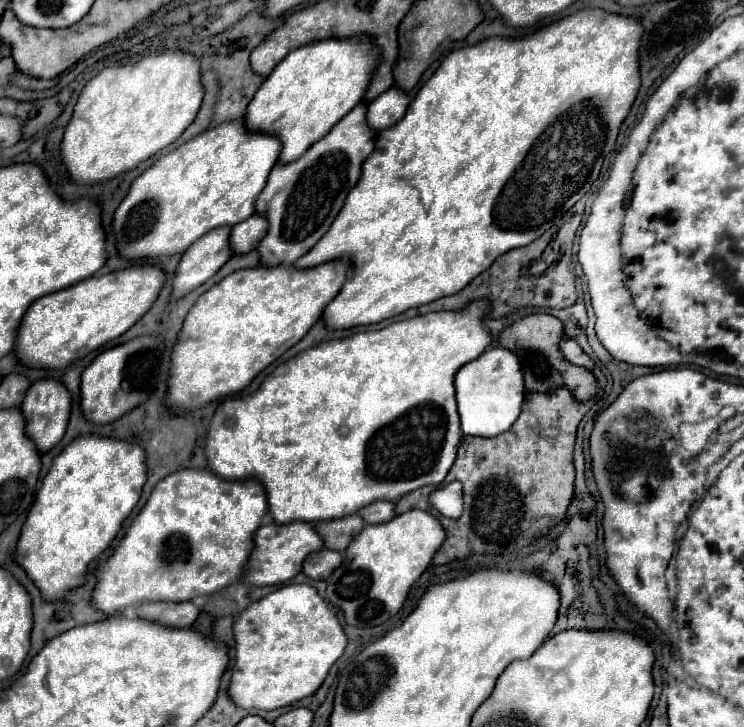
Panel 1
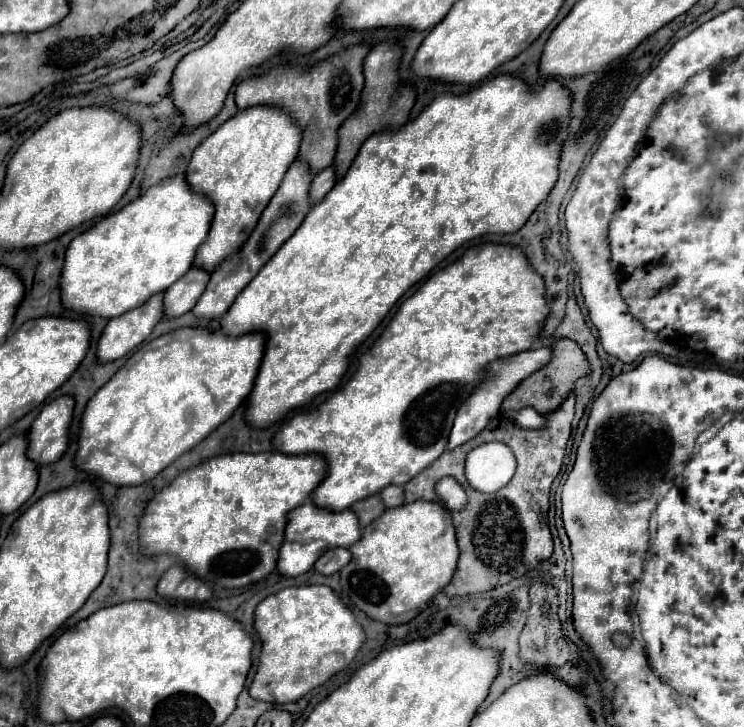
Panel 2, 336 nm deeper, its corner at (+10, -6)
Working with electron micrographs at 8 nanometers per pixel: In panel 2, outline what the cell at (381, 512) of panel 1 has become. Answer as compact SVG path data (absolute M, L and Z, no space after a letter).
M389 485L387 489L381 491L381 499L383 499L383 503L385 503L387 509L391 509L391 507L401 507L401 505L403 505L403 487Z

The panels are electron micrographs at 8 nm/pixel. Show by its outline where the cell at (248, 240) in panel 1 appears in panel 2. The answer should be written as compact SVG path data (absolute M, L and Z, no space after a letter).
M193 265L189 269L189 273L185 273L185 277L181 277L181 281L177 281L177 285L173 285L173 289L165 291L165 317L179 317L187 311L193 309L193 305L199 301L201 293L205 291L205 285L209 283L211 273Z

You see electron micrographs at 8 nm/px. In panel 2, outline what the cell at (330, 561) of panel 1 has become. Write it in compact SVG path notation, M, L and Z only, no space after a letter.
M337 547L337 549L325 551L325 553L315 561L315 567L313 567L313 569L315 569L317 573L321 573L321 575L333 575L333 573L341 571L349 561L351 561L349 549Z

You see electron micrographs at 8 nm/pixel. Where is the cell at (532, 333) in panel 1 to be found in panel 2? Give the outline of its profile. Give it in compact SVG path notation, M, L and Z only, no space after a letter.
M557 339L551 345L551 361L549 361L549 365L545 365L545 369L539 369L537 373L533 373L525 381L521 381L519 387L511 395L507 395L507 399L503 401L501 409L503 411L509 411L509 409L533 407L541 415L551 413L551 411L555 411L565 401L565 397L573 389L575 381L579 377L587 375L587 373L589 373L589 365L587 365L587 359L581 353L579 345L575 341L569 341L569 339Z

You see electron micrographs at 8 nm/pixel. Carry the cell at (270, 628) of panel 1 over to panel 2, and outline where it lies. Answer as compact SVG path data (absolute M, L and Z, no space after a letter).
M327 585L287 587L275 595L265 597L255 609L253 625L261 639L261 653L259 653L257 673L249 687L249 695L257 701L267 701L277 705L301 699L311 689L323 685L331 675L343 671L355 659L359 647L365 641L365 633L361 625L355 621L355 615Z

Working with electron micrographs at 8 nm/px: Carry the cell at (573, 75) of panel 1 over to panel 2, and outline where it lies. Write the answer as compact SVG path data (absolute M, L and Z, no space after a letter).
M499 73L493 79L481 83L479 87L467 91L467 93L441 93L437 95L413 121L407 121L403 127L391 131L379 131L365 145L361 147L359 155L355 157L353 165L349 167L347 175L335 183L335 187L325 195L321 203L313 207L309 217L305 217L301 229L293 233L289 241L269 259L269 263L257 273L257 277L239 293L231 309L221 319L221 329L227 335L239 335L239 333L251 333L255 329L261 329L261 333L267 333L267 349L265 357L261 361L255 387L249 395L249 407L247 407L247 421L255 427L267 427L281 415L285 415L289 409L307 403L315 395L333 389L339 383L339 377L347 369L347 357L359 345L363 339L369 337L369 333L381 323L381 319L389 313L389 309L399 301L399 297L417 281L427 277L431 269L435 269L441 261L445 261L453 251L457 251L461 245L479 239L483 235L507 235L519 231L527 219L531 217L533 209L541 205L553 191L553 183L557 183L559 177L559 163L561 163L561 151L569 135L569 121L571 121L571 105L573 105L573 93L563 83L555 79L543 81L539 89L531 89L529 83L517 75Z

